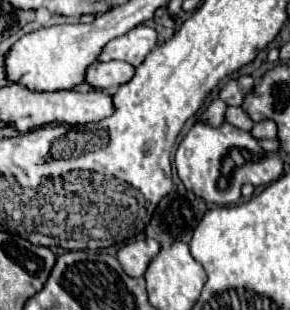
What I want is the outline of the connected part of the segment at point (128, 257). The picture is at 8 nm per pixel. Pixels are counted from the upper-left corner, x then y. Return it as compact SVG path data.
M154 239L148 241L136 241L136 243L128 243L118 251L118 261L122 265L122 269L130 275L130 277L142 277L148 263L156 257L156 253L160 251L160 243Z

